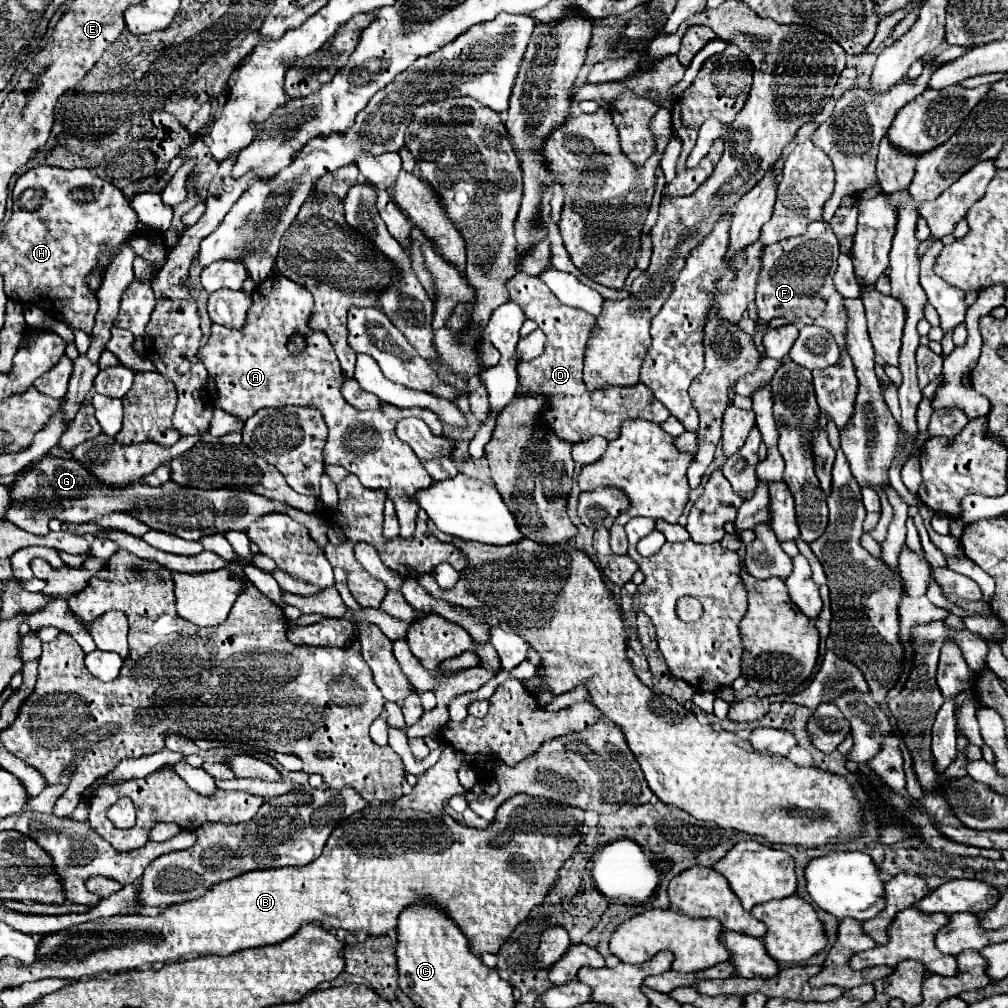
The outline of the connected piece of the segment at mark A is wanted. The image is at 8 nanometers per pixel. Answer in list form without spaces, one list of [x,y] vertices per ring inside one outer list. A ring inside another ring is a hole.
[[[273,272],[265,282],[253,290],[253,306],[247,316],[247,324],[241,330],[227,330],[219,324],[211,326],[211,338],[199,348],[199,358],[207,366],[207,372],[217,382],[219,398],[217,408],[237,416],[239,420],[251,418],[261,408],[283,408],[283,406],[313,406],[321,410],[327,422],[328,436],[323,460],[325,464],[343,466],[355,474],[363,486],[383,490],[395,504],[401,536],[409,538],[415,530],[419,504],[411,500],[419,488],[431,484],[431,476],[423,468],[421,460],[395,436],[395,424],[401,418],[417,416],[427,422],[435,436],[443,436],[443,426],[433,412],[423,408],[399,410],[383,404],[381,410],[359,412],[345,404],[339,394],[343,382],[343,370],[331,342],[325,334],[309,328],[309,316],[313,310],[313,296],[299,284]],[[291,336],[305,336],[305,348],[297,354],[289,352],[287,340]]]

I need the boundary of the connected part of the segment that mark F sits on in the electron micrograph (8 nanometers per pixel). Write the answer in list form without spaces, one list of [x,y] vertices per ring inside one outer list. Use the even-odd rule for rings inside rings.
[[[815,220],[811,228],[799,238],[787,238],[773,246],[767,246],[763,252],[763,268],[759,274],[757,284],[757,310],[759,320],[755,322],[753,340],[757,346],[757,352],[761,358],[765,358],[763,352],[763,336],[769,330],[769,322],[777,316],[785,316],[793,322],[803,324],[817,324],[827,328],[841,350],[845,350],[847,342],[843,332],[847,332],[847,312],[843,312],[843,296],[833,286],[833,274],[837,268],[839,258],[839,240],[835,232],[829,228],[827,222]]]

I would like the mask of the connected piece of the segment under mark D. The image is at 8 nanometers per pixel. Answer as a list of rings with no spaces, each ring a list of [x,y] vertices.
[[[523,272],[515,274],[506,283],[510,301],[519,304],[527,319],[535,320],[538,327],[547,336],[543,356],[531,362],[519,362],[519,390],[525,392],[545,392],[549,410],[545,412],[545,422],[567,442],[585,442],[591,436],[603,436],[607,440],[615,440],[619,436],[619,428],[625,420],[643,418],[655,424],[665,422],[671,412],[651,396],[651,390],[645,384],[635,384],[631,388],[607,388],[587,392],[583,384],[583,358],[585,344],[591,336],[591,328],[595,324],[595,316],[587,314],[581,308],[565,306],[557,300],[557,296],[539,280],[531,278]]]

